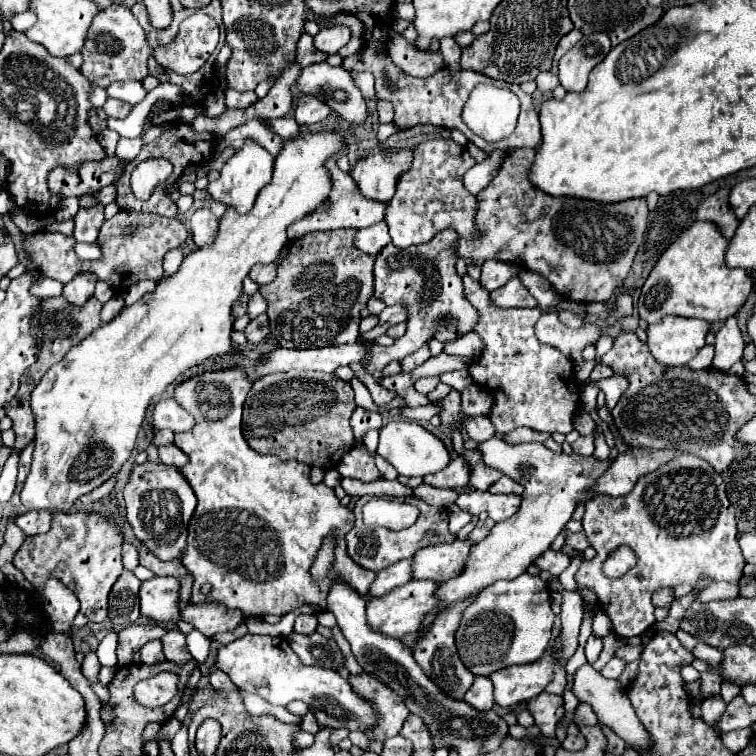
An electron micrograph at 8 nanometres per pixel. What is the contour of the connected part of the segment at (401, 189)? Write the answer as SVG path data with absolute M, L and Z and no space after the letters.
M428 140L414 148L412 172L400 178L396 186L396 198L392 198L386 210L386 224L390 226L392 244L396 248L424 244L446 228L458 228L460 236L466 240L478 234L474 224L478 200L462 182L464 174L474 164L476 160L470 156L470 152L464 146L458 146L454 140Z

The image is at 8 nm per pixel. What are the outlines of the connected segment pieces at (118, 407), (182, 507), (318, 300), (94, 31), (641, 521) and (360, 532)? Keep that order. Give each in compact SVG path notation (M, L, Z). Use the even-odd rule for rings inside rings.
M334 128L306 130L292 140L286 140L274 160L270 184L258 192L254 208L248 214L238 214L234 208L228 208L218 222L218 234L210 246L202 246L188 254L178 272L158 280L154 292L144 294L144 298L132 306L124 306L114 320L102 324L88 338L70 348L68 354L42 376L40 384L32 390L30 402L36 414L36 450L20 494L26 510L68 510L80 496L116 476L132 454L150 402L194 364L200 364L214 354L230 352L232 310L244 294L244 278L250 274L252 266L274 262L286 242L288 226L312 214L328 198L332 176L326 168L326 160L346 148L344 140L346 136Z
M144 462L134 466L124 488L128 522L136 538L148 546L160 560L180 560L186 548L188 524L196 510L196 494L178 466L164 462Z
M356 228L312 232L292 242L272 284L260 288L268 302L270 336L280 346L322 348L356 342L360 310L372 296L374 258L354 246Z
M112 4L104 10L100 10L100 14L94 18L90 30L88 30L88 38L84 44L84 64L80 68L80 72L84 72L84 76L106 88L112 82L118 80L144 80L148 76L148 68L146 68L146 60L152 54L150 46L146 44L146 34L140 28L136 16L130 12L128 6L124 4Z
M688 454L676 456L668 464L654 470L654 482L642 482L642 480L644 476L640 478L640 482L636 482L634 490L626 496L608 502L588 502L584 506L586 512L582 518L586 538L590 546L596 548L598 554L592 560L580 564L576 572L576 582L598 596L606 616L614 624L614 634L618 634L620 638L632 638L644 634L656 622L654 606L650 602L654 590L664 586L676 586L676 584L690 584L696 588L700 580L740 584L746 566L736 542L738 530L736 530L734 510L726 498L724 480L706 462L700 462L700 458L692 458ZM620 546L632 548L638 562L622 578L610 578L602 572L602 566L606 558Z
M364 496L364 498L360 498L356 502L356 508L354 508L356 526L346 534L346 544L348 544L350 558L356 560L360 566L364 566L368 570L380 572L380 570L388 568L390 564L394 564L398 560L412 558L420 548L426 548L426 546L432 546L432 544L442 544L442 542L452 542L454 540L450 536L450 532L448 532L448 512L446 512L446 508L436 508L436 506L430 506L430 504L426 504L424 500L420 500L416 496L410 496L408 500L414 506L420 508L420 518L410 528L394 532L394 530L388 530L388 528L368 528L362 522L362 506L368 500L370 500L370 496Z

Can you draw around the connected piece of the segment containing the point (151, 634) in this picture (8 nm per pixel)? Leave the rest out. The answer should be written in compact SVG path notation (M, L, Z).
M132 624L118 632L118 666L130 664L134 652L140 650L146 642L160 638L166 632L166 628L158 624Z

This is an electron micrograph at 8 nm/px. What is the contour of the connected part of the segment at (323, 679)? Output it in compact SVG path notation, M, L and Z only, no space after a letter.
M246 634L218 650L216 664L220 664L222 672L230 676L230 680L244 692L262 696L268 704L274 706L286 706L288 702L302 700L308 706L312 706L312 714L318 718L318 722L326 728L346 728L346 730L366 730L376 722L376 712L372 710L370 702L360 698L352 692L348 686L348 680L344 680L338 672L306 666L296 658L292 648L288 646L288 640L278 636L252 636Z

